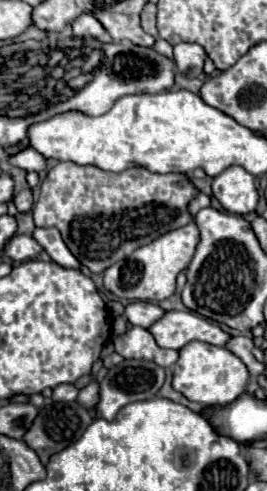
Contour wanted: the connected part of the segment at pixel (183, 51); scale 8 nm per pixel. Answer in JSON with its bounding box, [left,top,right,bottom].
[174,42,206,78]

